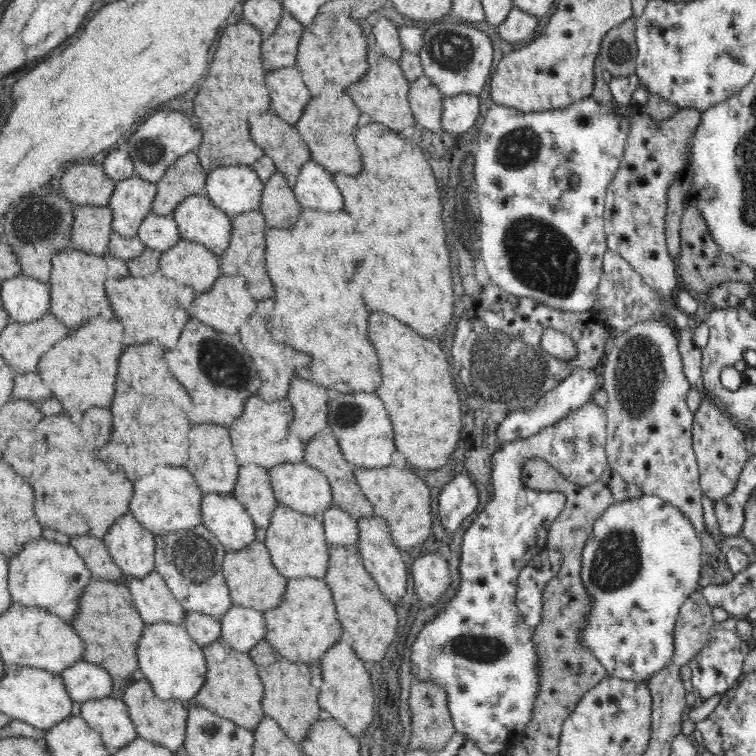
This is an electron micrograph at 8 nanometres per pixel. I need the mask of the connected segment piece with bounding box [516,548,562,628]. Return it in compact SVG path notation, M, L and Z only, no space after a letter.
M544 548L526 564L523 571L519 572L516 606L528 627L533 628L536 624L540 624L542 592L549 580L556 577L561 560L560 551Z

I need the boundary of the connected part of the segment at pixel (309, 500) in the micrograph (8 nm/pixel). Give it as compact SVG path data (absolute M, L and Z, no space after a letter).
M306 462L276 464L268 476L277 502L296 512L319 518L333 505L328 479Z

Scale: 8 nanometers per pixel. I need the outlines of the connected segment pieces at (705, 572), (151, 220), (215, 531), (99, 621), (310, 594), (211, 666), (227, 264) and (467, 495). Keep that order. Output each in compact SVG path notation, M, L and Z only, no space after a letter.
M706 542L702 549L701 575L699 576L699 588L709 584L722 584L734 574L729 570L725 553L718 548L715 542Z
M152 212L142 220L137 236L148 248L161 253L172 248L181 238L171 215L160 216Z
M203 493L200 514L204 526L227 552L246 549L256 541L252 517L232 494Z
M91 579L77 601L72 627L84 645L83 660L104 667L113 679L130 677L138 670L136 646L146 624L134 606L132 593L122 583Z
M312 577L288 578L284 596L276 608L263 612L265 640L284 658L296 663L319 664L320 656L336 642L345 639L332 591L324 579Z
M221 638L212 644L202 646L202 652L206 659L207 670L204 684L198 690L193 703L204 706L218 716L252 731L266 715L260 703L264 694L264 685L256 663L249 654L232 648Z
M260 209L250 210L234 215L231 218L231 223L232 232L230 232L228 248L217 256L221 272L240 273L240 276L244 276L249 292L254 299L264 300L264 298L272 298L274 296L274 288L272 288L272 280L270 280L270 276L268 276L264 266L264 232L269 226L266 224L262 211Z
M460 474L446 484L438 496L438 514L444 528L455 532L460 524L476 510L478 490L470 476Z

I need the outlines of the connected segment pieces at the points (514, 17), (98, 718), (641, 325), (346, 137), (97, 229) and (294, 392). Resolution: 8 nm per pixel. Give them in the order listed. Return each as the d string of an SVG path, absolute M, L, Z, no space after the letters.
M510 8L508 16L498 26L497 31L508 43L532 40L536 34L538 18L521 10L521 8Z
M106 697L102 700L84 701L80 715L101 736L111 755L138 737L128 707L122 699Z
M652 318L652 320L640 321L628 330L622 331L620 334L615 334L612 342L608 345L605 358L601 361L599 372L601 385L608 395L607 406L604 409L605 415L607 416L607 443L605 449L607 452L608 466L612 470L615 470L624 480L641 487L643 494L656 495L664 499L667 503L672 503L672 505L680 509L680 511L688 517L690 523L694 524L696 532L702 532L706 522L702 516L702 501L700 501L703 494L702 490L700 490L699 468L694 449L692 449L692 423L694 413L690 412L688 405L686 405L686 394L688 394L691 384L683 372L682 357L679 352L679 339L675 334L675 330L666 325L664 318Z
M346 88L340 100L320 100L320 96L312 96L312 100L304 106L296 128L302 140L308 145L312 160L320 163L329 173L345 173L356 176L361 170L360 149L354 142L354 128L358 124L361 112L355 105Z
M74 205L69 247L103 256L108 254L112 234L112 209L109 206Z
M294 378L290 384L290 402L294 418L288 430L308 442L318 432L327 430L329 414L328 389L302 378Z

